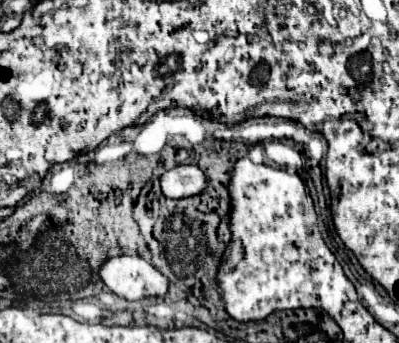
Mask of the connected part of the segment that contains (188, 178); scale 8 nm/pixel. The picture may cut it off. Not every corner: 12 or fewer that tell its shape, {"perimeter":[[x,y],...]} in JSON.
{"perimeter":[[186,164],[162,178],[166,198],[198,196],[206,190],[206,174]]}

